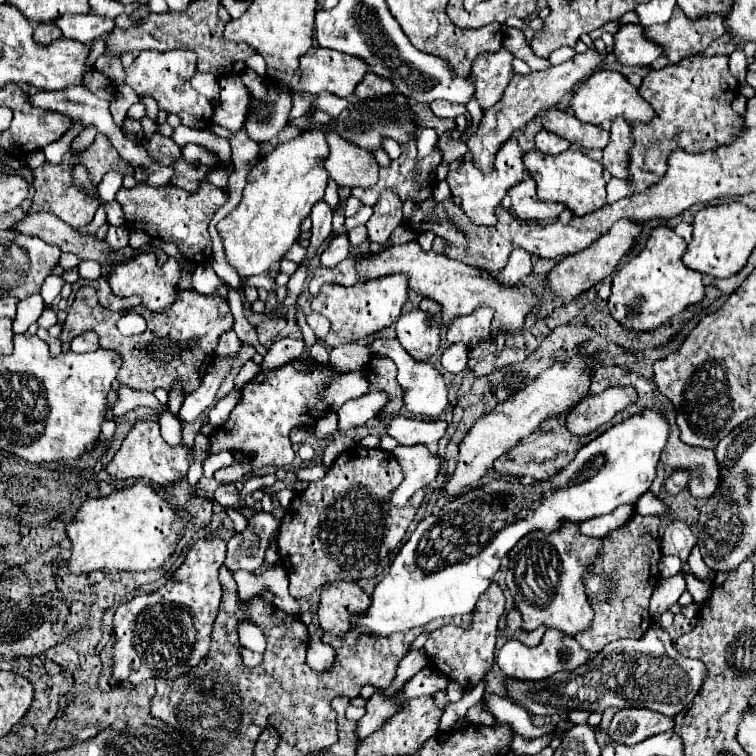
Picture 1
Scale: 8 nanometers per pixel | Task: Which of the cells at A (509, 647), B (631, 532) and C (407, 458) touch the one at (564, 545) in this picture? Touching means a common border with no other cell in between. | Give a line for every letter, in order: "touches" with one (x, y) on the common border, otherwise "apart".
A: touches (561, 632)
B: touches (586, 592)
C: apart

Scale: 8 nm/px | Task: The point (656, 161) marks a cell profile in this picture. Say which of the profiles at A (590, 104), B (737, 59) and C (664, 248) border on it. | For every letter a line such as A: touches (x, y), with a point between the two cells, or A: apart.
A: touches (651, 108)
B: touches (730, 71)
C: apart

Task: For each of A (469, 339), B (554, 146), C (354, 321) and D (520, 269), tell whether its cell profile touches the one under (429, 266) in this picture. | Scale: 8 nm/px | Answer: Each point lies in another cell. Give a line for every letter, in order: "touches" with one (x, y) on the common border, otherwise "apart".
A: touches (472, 311)
B: apart
C: touches (393, 274)
D: touches (505, 283)

